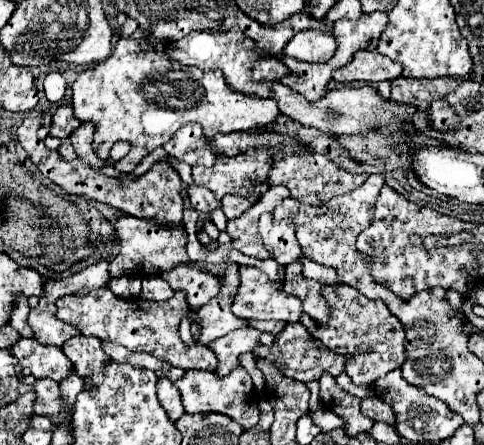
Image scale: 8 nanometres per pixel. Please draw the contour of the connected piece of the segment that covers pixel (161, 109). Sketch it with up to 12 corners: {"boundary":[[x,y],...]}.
{"boundary":[[142,29],[78,75],[94,149],[130,173],[176,129],[266,127],[276,99],[164,57]]}

